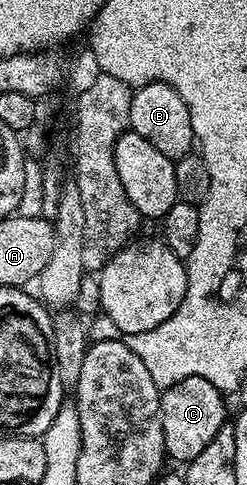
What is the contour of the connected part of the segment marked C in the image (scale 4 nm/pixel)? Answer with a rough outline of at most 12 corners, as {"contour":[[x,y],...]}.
{"contour":[[205,378],[162,389],[165,450],[190,462],[228,419]]}

